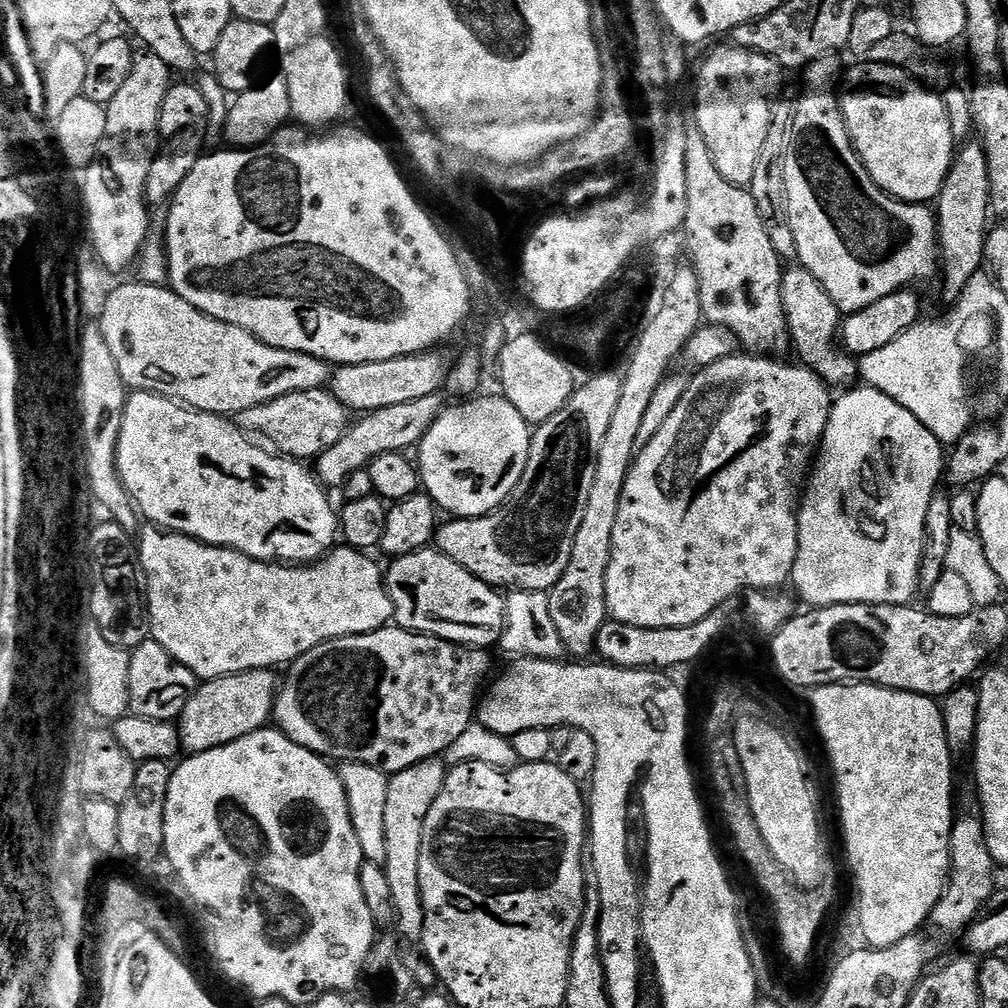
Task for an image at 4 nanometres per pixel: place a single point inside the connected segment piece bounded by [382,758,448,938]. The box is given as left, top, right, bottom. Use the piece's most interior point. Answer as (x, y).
(411, 792)

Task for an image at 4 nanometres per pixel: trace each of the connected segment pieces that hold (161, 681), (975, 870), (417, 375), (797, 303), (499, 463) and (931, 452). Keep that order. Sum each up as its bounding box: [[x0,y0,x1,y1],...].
[[128,638,198,721],[931,814,994,933],[330,350,453,414],[782,266,858,386],[418,394,533,518],[790,386,946,608]]

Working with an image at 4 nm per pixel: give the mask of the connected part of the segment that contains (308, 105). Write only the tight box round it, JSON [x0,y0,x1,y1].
[282,34,348,130]

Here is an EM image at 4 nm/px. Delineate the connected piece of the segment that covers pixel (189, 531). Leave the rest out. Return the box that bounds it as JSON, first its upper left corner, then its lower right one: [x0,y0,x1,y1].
[116,391,338,566]

